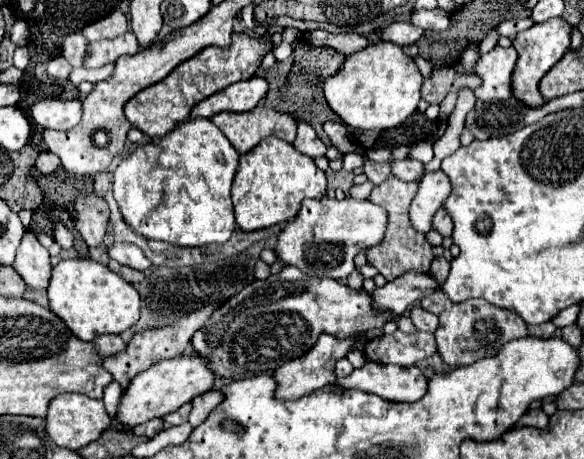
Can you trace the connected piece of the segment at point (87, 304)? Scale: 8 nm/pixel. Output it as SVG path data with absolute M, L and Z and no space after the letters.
M90 258L60 260L52 268L52 280L48 286L50 310L60 316L66 326L80 340L94 340L100 334L122 334L134 326L140 318L140 296L132 284L114 274L108 266Z

